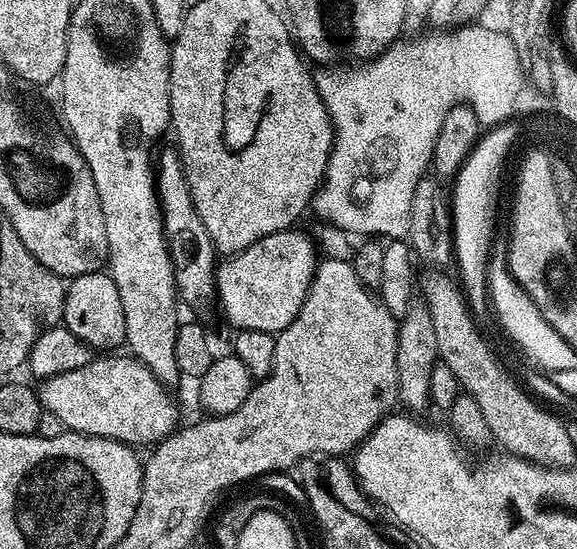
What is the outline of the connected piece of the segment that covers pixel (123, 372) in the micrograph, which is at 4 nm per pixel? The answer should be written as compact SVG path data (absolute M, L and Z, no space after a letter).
M99 355L85 367L77 367L77 371L65 371L61 375L53 375L38 386L39 402L48 414L51 413L60 421L64 430L72 433L84 433L90 437L108 437L114 441L121 441L124 445L140 447L154 447L176 432L179 421L179 409L170 397L168 386L158 381L133 355L115 357L119 355Z

